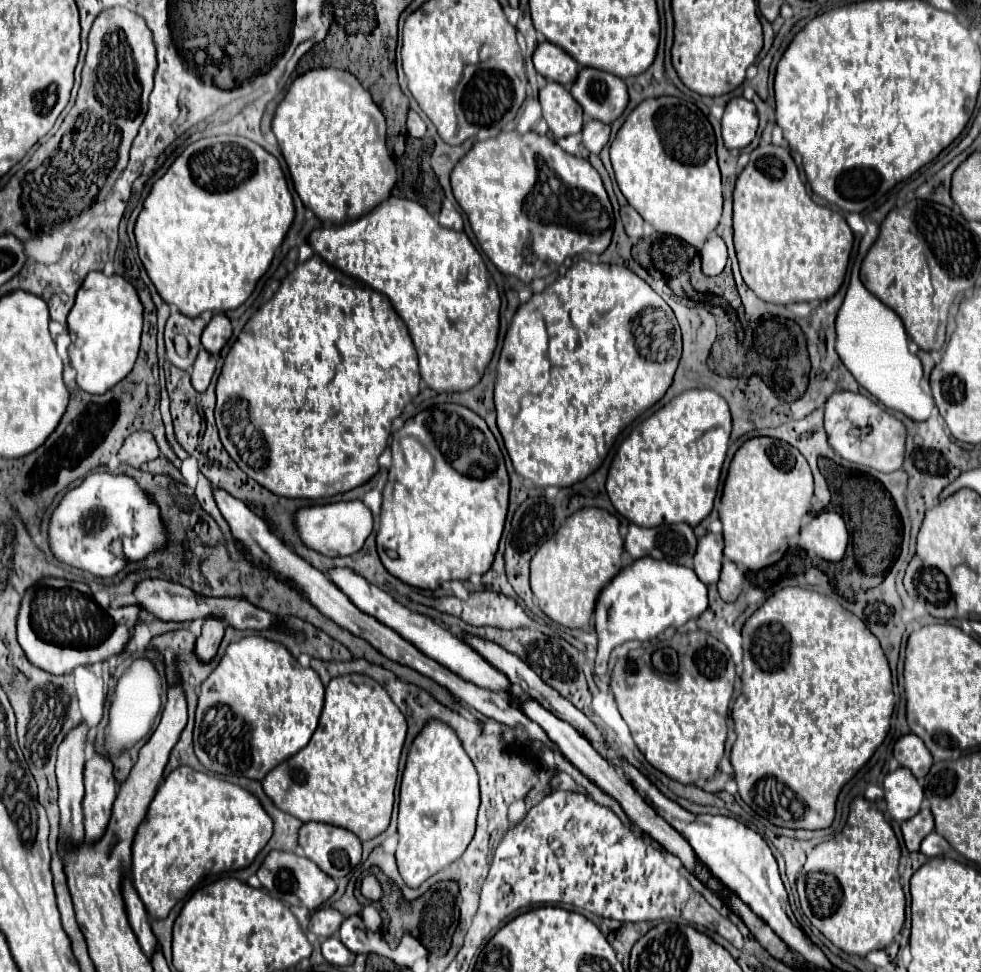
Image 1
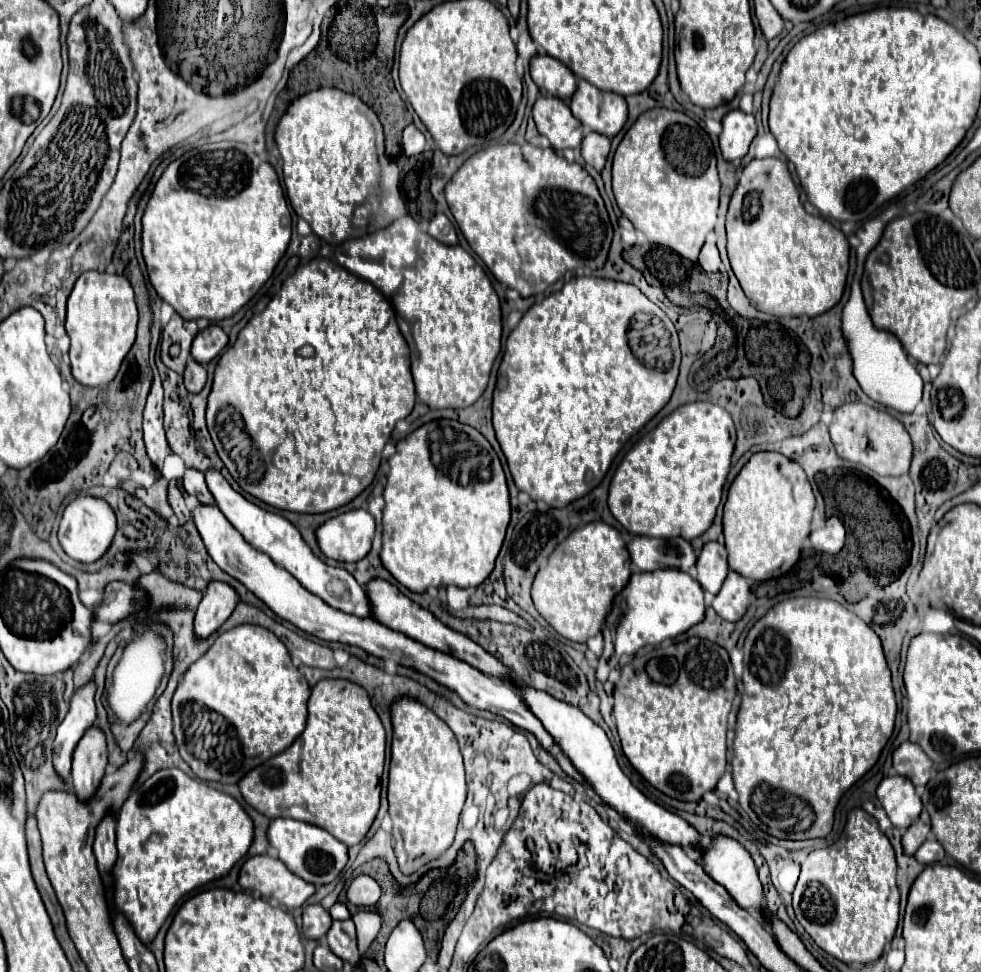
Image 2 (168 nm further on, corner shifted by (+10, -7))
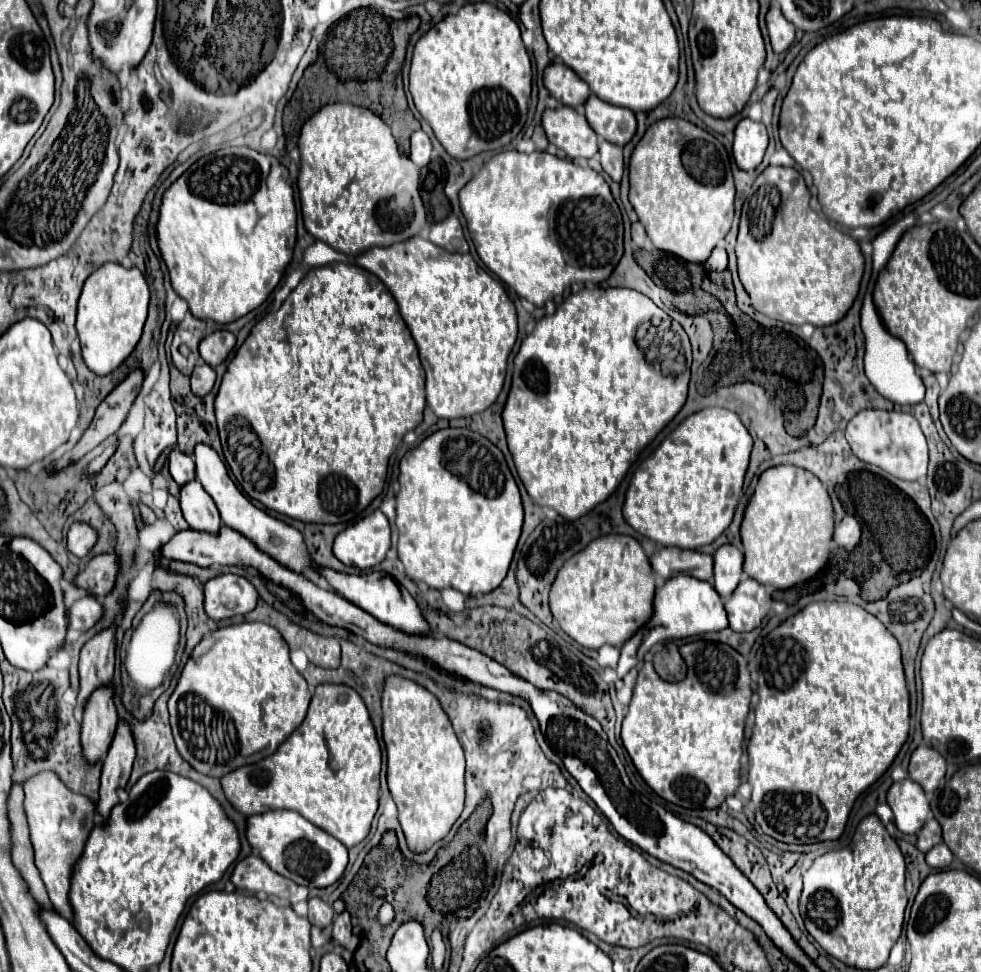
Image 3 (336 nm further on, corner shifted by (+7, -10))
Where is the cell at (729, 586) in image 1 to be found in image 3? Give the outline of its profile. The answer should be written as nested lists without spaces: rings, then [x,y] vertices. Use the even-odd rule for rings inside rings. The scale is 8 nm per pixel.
[[[744,579],[738,585],[738,591],[734,591],[732,597],[726,599],[726,613],[730,619],[732,631],[752,631],[760,627],[762,619],[770,613],[772,597],[754,579]]]

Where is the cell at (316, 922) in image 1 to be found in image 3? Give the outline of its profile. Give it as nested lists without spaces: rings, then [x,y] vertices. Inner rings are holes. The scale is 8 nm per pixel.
[[[320,897],[308,899],[308,921],[316,927],[330,927],[336,917],[336,911],[330,903],[326,903]]]

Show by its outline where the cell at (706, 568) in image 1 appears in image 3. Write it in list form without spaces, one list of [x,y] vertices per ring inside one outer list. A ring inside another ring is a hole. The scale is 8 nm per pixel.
[[[722,545],[714,555],[714,587],[720,597],[734,593],[742,579],[744,553],[734,545]]]

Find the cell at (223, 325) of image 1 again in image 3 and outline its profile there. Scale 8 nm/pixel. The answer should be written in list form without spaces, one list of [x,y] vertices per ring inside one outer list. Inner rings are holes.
[[[218,329],[206,335],[206,339],[202,339],[200,355],[210,367],[216,367],[230,355],[234,345],[236,345],[236,335],[226,329]]]

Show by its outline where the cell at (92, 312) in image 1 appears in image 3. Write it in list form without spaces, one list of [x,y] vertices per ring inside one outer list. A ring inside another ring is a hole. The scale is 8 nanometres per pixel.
[[[104,263],[84,283],[78,303],[78,337],[82,357],[96,375],[110,375],[136,347],[148,315],[150,289],[140,269],[124,269],[118,263]]]

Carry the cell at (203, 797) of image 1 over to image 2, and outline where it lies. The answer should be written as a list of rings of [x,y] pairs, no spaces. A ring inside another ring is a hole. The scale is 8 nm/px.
[[[179,768],[159,770],[137,786],[123,804],[117,818],[117,864],[115,864],[115,902],[133,924],[137,936],[149,944],[167,920],[177,900],[193,888],[229,874],[229,870],[249,852],[253,844],[253,822],[241,804],[205,782],[187,776]]]

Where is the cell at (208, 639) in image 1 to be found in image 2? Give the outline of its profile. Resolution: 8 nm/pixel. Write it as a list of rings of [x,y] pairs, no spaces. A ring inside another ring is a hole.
[[[211,582],[203,594],[203,600],[195,612],[195,636],[209,638],[213,632],[221,628],[221,624],[231,616],[237,606],[239,596],[235,596],[233,588],[223,582]]]

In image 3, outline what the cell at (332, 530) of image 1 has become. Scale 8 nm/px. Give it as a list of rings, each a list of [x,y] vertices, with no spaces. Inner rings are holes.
[[[382,511],[360,519],[344,529],[334,541],[334,555],[350,567],[370,569],[386,559],[390,549],[390,523]]]

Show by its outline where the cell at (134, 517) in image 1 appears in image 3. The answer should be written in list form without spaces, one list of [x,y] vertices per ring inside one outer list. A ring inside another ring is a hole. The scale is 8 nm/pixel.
[[[74,523],[66,535],[68,551],[76,557],[84,557],[96,541],[96,531],[86,523]]]

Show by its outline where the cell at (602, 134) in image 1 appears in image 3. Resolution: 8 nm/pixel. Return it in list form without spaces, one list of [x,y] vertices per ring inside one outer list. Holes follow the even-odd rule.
[[[600,139],[600,163],[604,167],[604,171],[616,181],[620,183],[622,173],[624,173],[624,155],[622,155],[622,147],[608,143],[604,139]]]

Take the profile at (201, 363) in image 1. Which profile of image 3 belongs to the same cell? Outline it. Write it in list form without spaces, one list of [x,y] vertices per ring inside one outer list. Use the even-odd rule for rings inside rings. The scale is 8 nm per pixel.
[[[200,361],[198,367],[192,373],[192,391],[194,391],[194,395],[198,395],[198,397],[208,395],[212,391],[214,383],[216,383],[216,371],[210,365],[206,365],[204,361]]]

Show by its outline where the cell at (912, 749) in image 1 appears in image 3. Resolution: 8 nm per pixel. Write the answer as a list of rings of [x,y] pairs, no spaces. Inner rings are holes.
[[[920,745],[912,753],[908,773],[910,773],[910,779],[920,783],[922,789],[930,795],[936,791],[938,783],[946,775],[946,761],[936,749],[932,749],[928,745]]]

